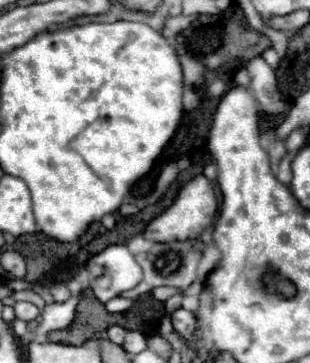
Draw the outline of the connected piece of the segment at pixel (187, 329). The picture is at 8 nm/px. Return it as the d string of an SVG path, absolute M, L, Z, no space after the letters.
M178 309L170 315L170 319L172 319L172 325L174 325L174 331L178 335L182 335L186 339L186 343L192 343L192 333L194 333L194 327L196 327L196 315L192 311Z

